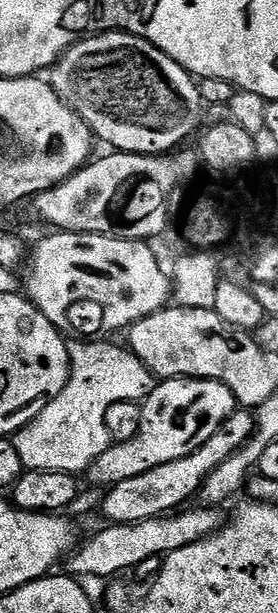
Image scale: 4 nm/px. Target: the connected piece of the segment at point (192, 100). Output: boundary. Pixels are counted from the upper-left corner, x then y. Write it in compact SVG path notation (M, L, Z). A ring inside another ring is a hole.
M108 30L105 34L95 34L91 37L82 39L75 46L71 46L57 62L54 63L48 74L48 81L58 94L60 100L74 110L83 118L90 126L90 131L94 133L95 139L107 142L107 147L113 148L115 151L123 154L152 154L155 156L166 156L171 153L173 146L181 144L185 138L190 138L194 134L194 129L198 126L198 121L202 118L202 110L204 111L204 103L200 92L198 91L198 82L192 75L184 69L180 64L176 64L176 60L172 60L164 52L160 52L160 48L156 48L150 42L144 41L140 36L128 34L124 30Z

